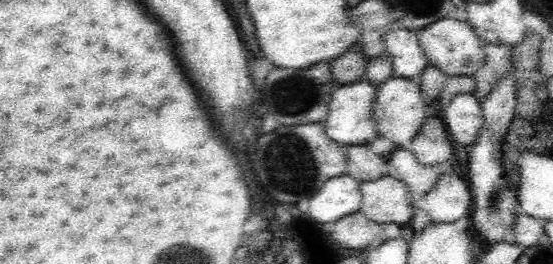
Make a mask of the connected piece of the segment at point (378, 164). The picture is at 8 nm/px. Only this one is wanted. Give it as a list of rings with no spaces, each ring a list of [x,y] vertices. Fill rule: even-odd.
[[[349,146],[347,150],[347,176],[353,176],[361,182],[375,182],[385,176],[387,160],[373,154],[367,146]]]

